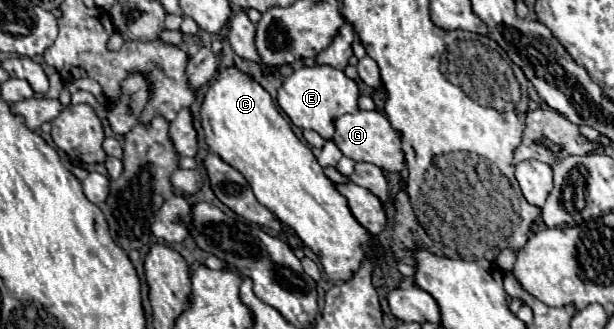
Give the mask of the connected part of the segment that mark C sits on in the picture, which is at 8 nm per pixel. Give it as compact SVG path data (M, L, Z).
M236 65L218 71L204 93L200 121L210 151L246 177L256 199L298 233L304 245L320 257L330 279L352 277L362 255L372 257L370 233L356 223L346 199L324 175L312 151L294 135L272 97L246 71Z

